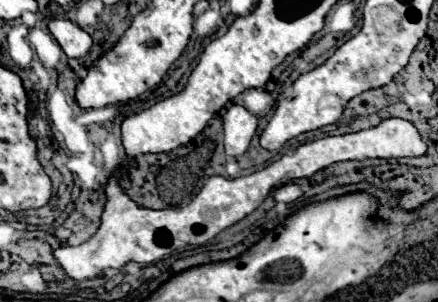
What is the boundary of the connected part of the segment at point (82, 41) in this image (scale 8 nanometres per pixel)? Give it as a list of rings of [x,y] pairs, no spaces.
[[[54,18],[48,22],[48,30],[70,58],[82,58],[90,52],[92,38],[78,24],[72,24],[66,18]]]

